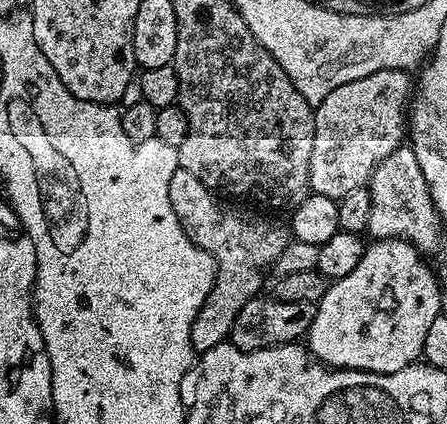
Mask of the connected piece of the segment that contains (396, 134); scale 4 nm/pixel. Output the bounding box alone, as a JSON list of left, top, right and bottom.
[309,69,413,201]

